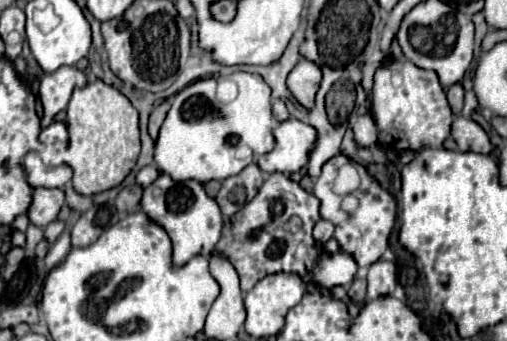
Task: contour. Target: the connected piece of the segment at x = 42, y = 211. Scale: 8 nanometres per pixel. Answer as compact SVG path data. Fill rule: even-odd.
M35 188L27 210L29 222L37 228L45 228L49 222L57 218L63 202L65 194L61 188Z

